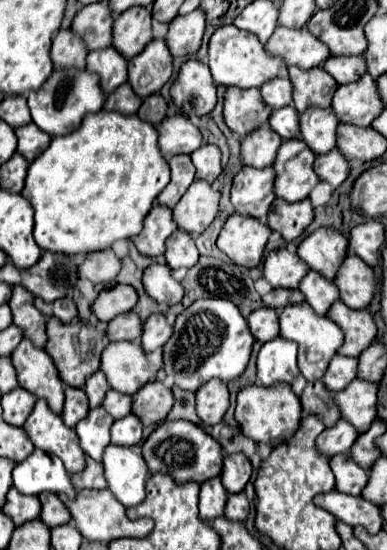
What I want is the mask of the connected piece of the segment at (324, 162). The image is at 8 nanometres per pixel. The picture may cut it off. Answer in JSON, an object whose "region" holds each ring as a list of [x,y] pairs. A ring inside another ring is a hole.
{"region":[[[333,149],[325,155],[319,155],[315,159],[315,173],[321,181],[327,181],[333,189],[337,189],[349,175],[349,161],[343,159],[343,153],[339,149]]]}

